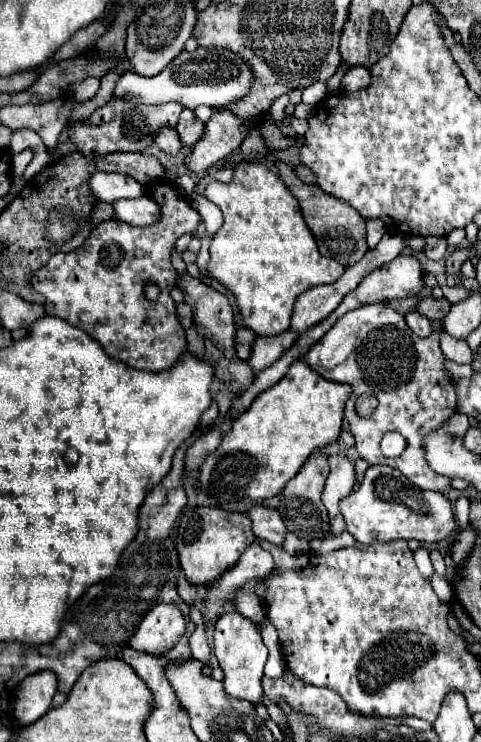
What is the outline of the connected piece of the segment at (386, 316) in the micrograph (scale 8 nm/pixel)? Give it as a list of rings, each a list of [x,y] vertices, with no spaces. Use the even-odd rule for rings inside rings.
[[[377,302],[341,316],[325,338],[311,346],[305,362],[327,380],[347,382],[353,386],[353,394],[345,406],[345,418],[349,420],[355,448],[369,466],[393,466],[417,488],[449,494],[453,490],[451,480],[429,468],[423,446],[425,438],[433,430],[439,430],[457,412],[455,386],[445,370],[439,336],[441,332],[433,332],[429,338],[417,338],[417,334],[413,334],[405,324],[401,312],[393,310],[387,302]],[[361,394],[375,396],[379,402],[367,418],[361,418],[355,412],[355,400]],[[387,432],[399,432],[407,440],[407,448],[397,458],[387,458],[379,450],[379,442]]]

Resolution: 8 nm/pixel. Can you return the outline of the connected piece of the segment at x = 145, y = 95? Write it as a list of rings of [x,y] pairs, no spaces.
[[[197,48],[195,52],[183,50],[173,62],[167,64],[163,72],[153,78],[143,78],[133,74],[133,78],[119,78],[115,96],[127,98],[137,104],[163,104],[163,102],[181,102],[185,108],[195,110],[201,104],[211,108],[223,108],[231,102],[241,100],[249,94],[253,86],[253,68],[231,50],[225,48]]]

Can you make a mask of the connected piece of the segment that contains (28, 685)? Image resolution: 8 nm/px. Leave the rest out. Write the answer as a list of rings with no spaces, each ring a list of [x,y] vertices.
[[[41,670],[23,678],[13,704],[13,714],[23,726],[39,720],[51,708],[57,690],[57,678],[51,670]]]

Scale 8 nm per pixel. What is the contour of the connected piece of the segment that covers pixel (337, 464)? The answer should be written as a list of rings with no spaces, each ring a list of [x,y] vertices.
[[[331,454],[329,466],[331,466],[331,472],[323,490],[323,504],[331,516],[333,530],[339,532],[345,528],[343,514],[339,512],[339,502],[343,496],[351,494],[355,486],[355,466],[343,454]]]

